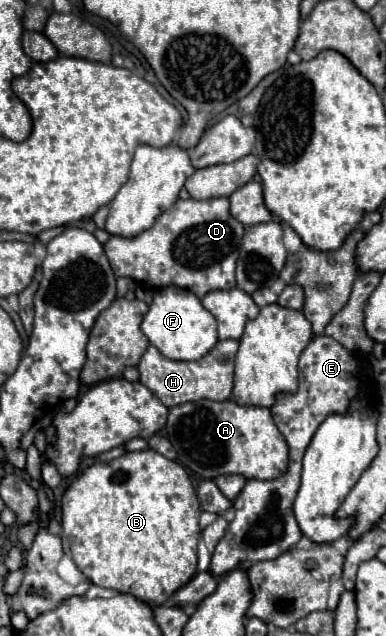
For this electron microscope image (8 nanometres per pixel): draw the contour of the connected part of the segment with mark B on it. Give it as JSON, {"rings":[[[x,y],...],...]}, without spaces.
{"rings":[[[146,449],[124,453],[108,463],[84,469],[62,497],[62,545],[78,569],[94,585],[134,595],[144,603],[164,605],[172,593],[196,575],[196,547],[200,541],[200,503],[188,473],[176,461]]]}

